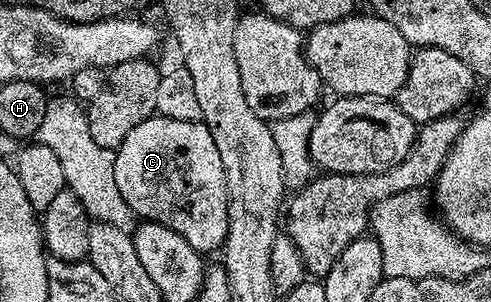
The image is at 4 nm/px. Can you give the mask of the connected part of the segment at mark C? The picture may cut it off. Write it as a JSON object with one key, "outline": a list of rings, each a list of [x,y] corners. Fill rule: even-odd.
{"outline":[[[154,114],[141,121],[137,129],[129,132],[129,137],[121,141],[115,151],[113,177],[117,177],[117,189],[129,205],[129,209],[140,220],[149,223],[160,223],[173,233],[181,233],[193,249],[201,253],[218,252],[227,236],[227,186],[225,169],[221,169],[221,156],[213,142],[213,133],[200,121],[173,121],[173,117]]]}

